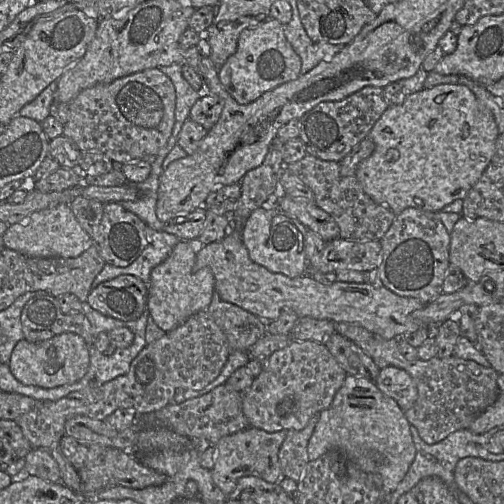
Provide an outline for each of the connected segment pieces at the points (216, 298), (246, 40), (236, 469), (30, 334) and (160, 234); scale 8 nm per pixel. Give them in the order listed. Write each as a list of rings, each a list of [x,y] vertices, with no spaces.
[[[214,291],[212,295],[211,302],[207,309],[209,315],[215,321],[215,323],[221,328],[224,334],[227,337],[230,353],[227,359],[226,364],[224,365],[223,369],[221,370],[219,376],[210,384],[205,386],[201,390],[183,390],[179,389],[176,391],[172,403],[174,404],[181,404],[189,399],[200,397],[217,386],[224,384],[227,379],[239,368],[246,367],[247,363],[251,359],[248,354],[248,349],[258,341],[262,336],[266,334],[266,324],[267,322],[260,319],[258,316],[242,309],[241,307],[223,301],[217,291]]]
[[[268,17],[244,29],[239,35],[236,52],[218,68],[220,82],[238,104],[249,104],[263,93],[301,75],[301,59],[286,39],[283,27],[278,20]]]
[[[247,427],[221,438],[215,445],[216,459],[211,469],[214,484],[228,496],[243,477],[255,476],[269,483],[278,483],[283,477],[278,454],[286,434],[286,430],[266,432],[259,428]]]
[[[37,291],[25,304],[21,314],[24,339],[41,342],[71,332],[81,336],[88,346],[94,344],[91,324],[83,312],[64,314],[58,299],[46,291]]]
[[[147,226],[146,246],[138,258],[126,267],[118,267],[106,263],[104,268],[94,279],[92,288],[120,275],[135,276],[146,285],[149,285],[152,269],[162,263],[170,255],[179,241],[180,239],[173,234],[165,231],[157,231]]]

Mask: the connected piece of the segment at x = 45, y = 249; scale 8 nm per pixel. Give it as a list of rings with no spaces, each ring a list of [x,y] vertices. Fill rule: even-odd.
[[[69,204],[36,211],[24,221],[9,225],[3,235],[3,242],[6,248],[31,258],[75,258],[94,243],[79,224]]]

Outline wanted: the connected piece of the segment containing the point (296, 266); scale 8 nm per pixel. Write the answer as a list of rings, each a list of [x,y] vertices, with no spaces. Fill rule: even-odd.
[[[255,209],[242,229],[242,240],[250,259],[271,272],[290,278],[307,275],[309,264],[305,255],[305,235],[308,228],[281,209]]]

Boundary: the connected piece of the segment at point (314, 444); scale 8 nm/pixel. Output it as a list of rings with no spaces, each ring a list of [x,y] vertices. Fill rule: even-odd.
[[[347,375],[330,406],[319,413],[307,446],[308,458],[314,461],[328,451],[337,450],[361,470],[377,477],[383,495],[390,495],[415,458],[410,425],[397,402],[382,393],[374,382]]]

